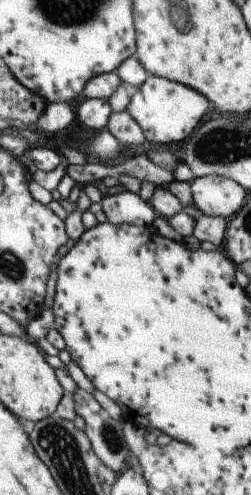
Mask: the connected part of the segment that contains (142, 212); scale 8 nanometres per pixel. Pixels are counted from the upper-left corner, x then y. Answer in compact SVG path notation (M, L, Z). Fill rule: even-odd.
M122 190L115 195L105 195L100 204L106 221L112 224L125 222L136 226L147 226L151 225L152 221L158 215L148 201L141 200L137 194L128 190Z

